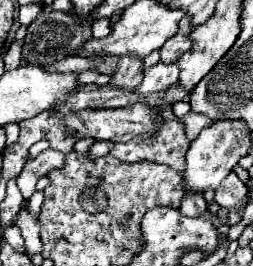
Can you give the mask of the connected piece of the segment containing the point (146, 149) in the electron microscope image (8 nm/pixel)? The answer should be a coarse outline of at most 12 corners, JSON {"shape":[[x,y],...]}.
{"shape":[[182,120],[160,132],[114,144],[110,156],[124,162],[156,162],[184,170],[190,142]]}

